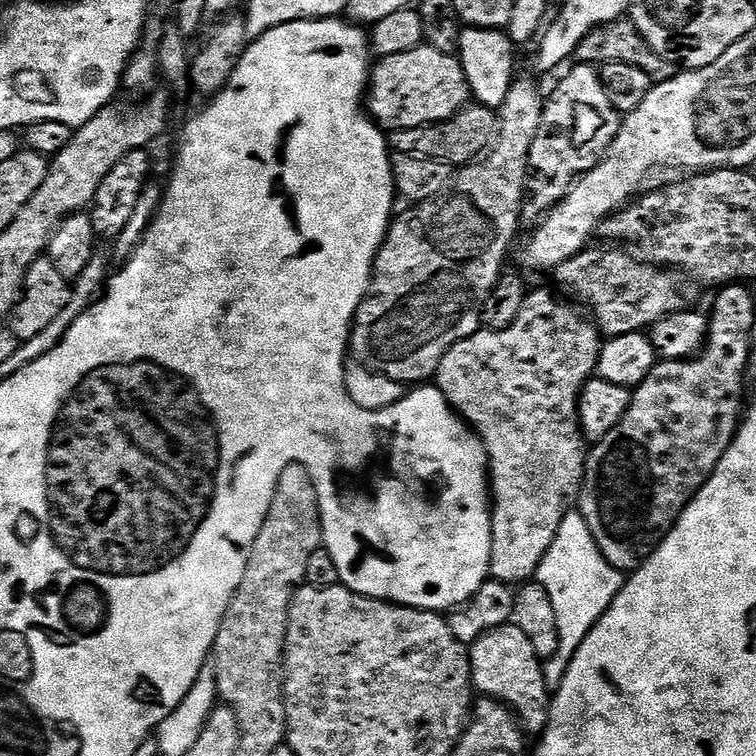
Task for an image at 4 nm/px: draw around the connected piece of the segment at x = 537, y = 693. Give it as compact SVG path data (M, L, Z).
M502 624L482 634L468 648L468 661L472 667L472 687L481 697L499 700L514 713L525 733L543 733L550 690L544 681L541 657L536 655L534 646L530 646L530 638L526 638L516 624Z

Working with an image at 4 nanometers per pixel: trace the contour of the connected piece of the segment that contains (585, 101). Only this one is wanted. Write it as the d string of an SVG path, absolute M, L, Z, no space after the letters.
M591 64L572 66L557 82L556 89L547 93L542 122L528 155L526 199L522 205L525 225L535 225L571 190L578 176L604 159L618 134L621 119L621 113L612 105L602 86L599 71Z

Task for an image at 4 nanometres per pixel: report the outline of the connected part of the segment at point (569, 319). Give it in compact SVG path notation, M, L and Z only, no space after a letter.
M533 287L522 302L522 310L518 310L518 318L514 318L514 322L510 322L510 326L499 330L481 330L475 332L470 338L462 338L462 342L450 346L450 350L446 350L446 354L440 359L440 365L434 377L435 387L440 389L448 405L484 443L484 449L488 455L490 507L492 510L492 561L488 571L491 579L500 580L509 586L519 586L535 577L546 550L550 550L550 542L554 542L554 534L558 534L558 526L562 522L562 518L573 507L574 501L580 495L580 487L584 484L586 441L584 433L580 430L580 392L585 384L593 379L596 362L600 357L602 333L587 315L580 316L581 309L575 303L561 298L551 287L549 288Z

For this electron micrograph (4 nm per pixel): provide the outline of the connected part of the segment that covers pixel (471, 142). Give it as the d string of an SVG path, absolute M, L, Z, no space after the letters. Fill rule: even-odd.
M472 102L440 124L425 124L423 128L391 133L390 148L393 153L417 156L419 159L434 159L453 166L467 166L491 149L497 132L497 113L482 104Z

